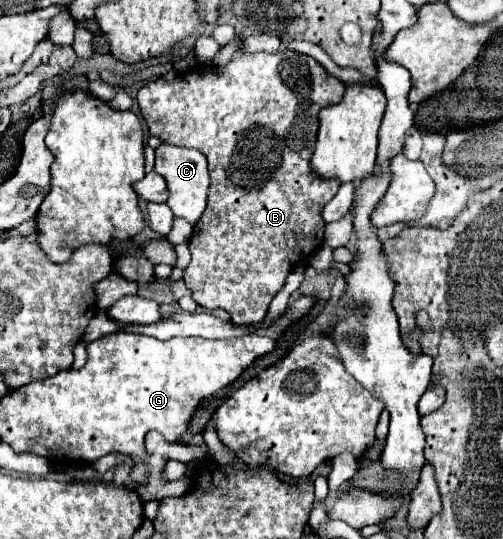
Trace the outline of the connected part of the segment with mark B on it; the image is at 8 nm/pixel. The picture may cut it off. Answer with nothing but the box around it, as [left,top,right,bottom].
[137,50,345,324]

